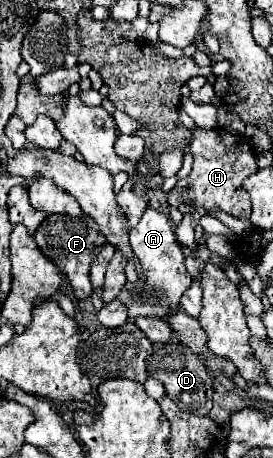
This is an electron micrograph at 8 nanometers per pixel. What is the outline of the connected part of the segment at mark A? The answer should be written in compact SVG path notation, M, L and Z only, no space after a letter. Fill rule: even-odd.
M146 208L140 222L130 230L130 246L144 268L146 280L138 282L136 286L128 284L126 290L122 290L122 296L118 296L118 300L128 306L130 318L140 318L140 316L162 318L166 310L174 308L180 302L182 292L192 284L192 278L184 266L182 244L178 244L178 238L174 234L168 216L162 214L160 210Z

